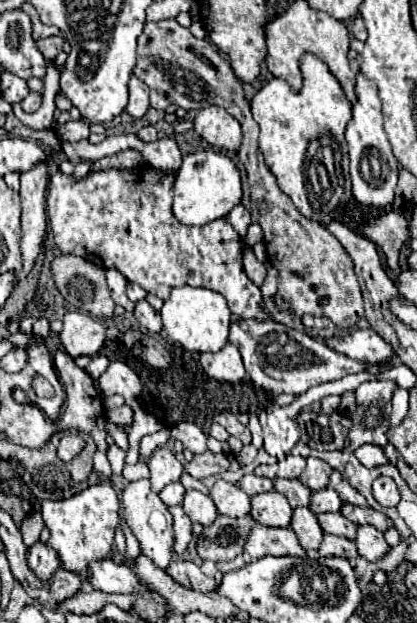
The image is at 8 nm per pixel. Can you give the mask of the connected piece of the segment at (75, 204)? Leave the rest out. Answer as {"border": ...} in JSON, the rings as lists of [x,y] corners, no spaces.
{"border":[[[139,165],[135,169],[105,169],[91,171],[83,179],[73,179],[73,175],[65,175],[57,171],[51,175],[47,189],[47,215],[55,235],[55,243],[63,253],[71,253],[83,257],[103,269],[117,269],[123,273],[127,281],[139,283],[147,293],[169,299],[171,289],[191,285],[205,287],[221,293],[233,315],[241,319],[257,319],[257,321],[277,321],[291,329],[303,331],[311,335],[311,329],[301,323],[301,319],[293,313],[291,305],[285,301],[281,309],[275,303],[275,297],[263,297],[261,289],[247,277],[243,269],[243,239],[231,227],[227,217],[215,219],[201,227],[189,227],[175,219],[173,215],[173,183],[177,171],[161,171],[151,165]]]}

